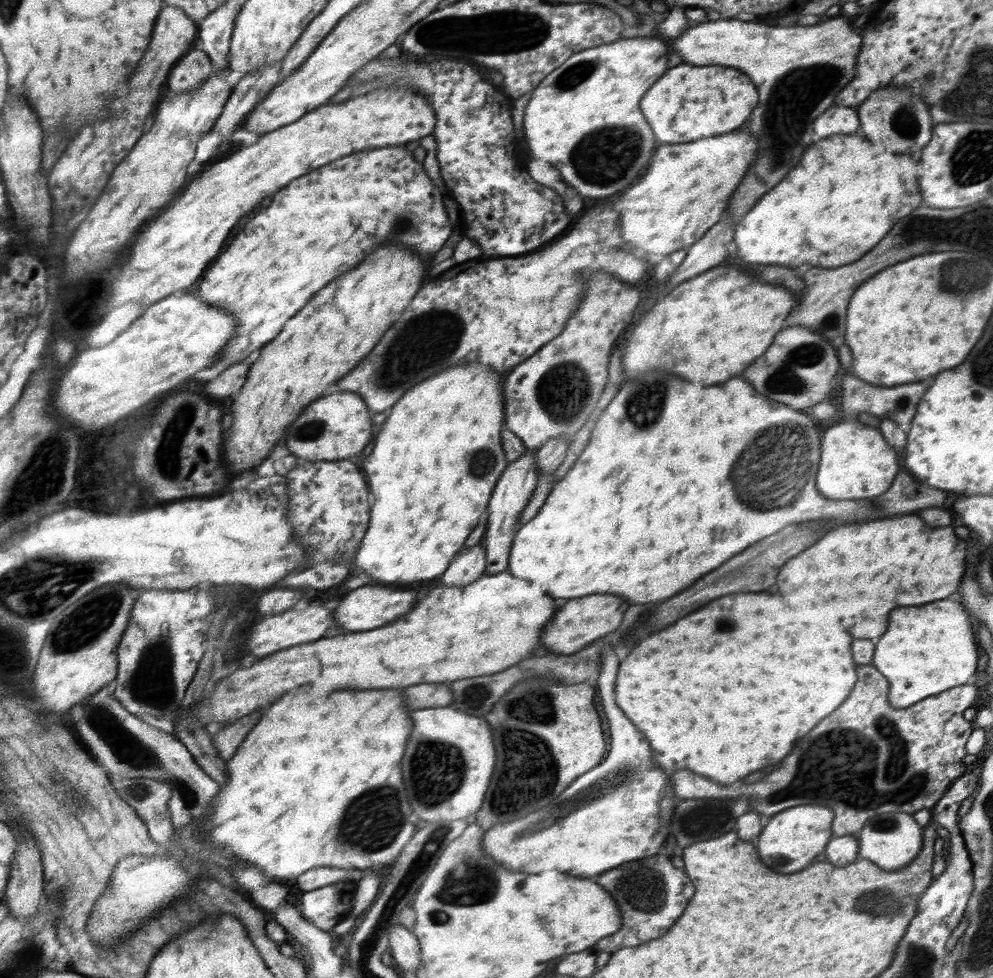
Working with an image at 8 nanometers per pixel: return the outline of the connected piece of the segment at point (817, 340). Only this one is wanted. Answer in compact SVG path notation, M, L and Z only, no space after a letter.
M794 326L776 334L770 350L744 372L744 378L764 396L796 410L806 411L824 399L830 399L830 390L840 372L836 350L812 330Z

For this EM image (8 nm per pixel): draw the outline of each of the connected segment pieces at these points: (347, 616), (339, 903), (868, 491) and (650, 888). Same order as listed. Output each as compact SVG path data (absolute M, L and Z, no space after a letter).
M362 586L358 590L346 592L346 598L342 604L336 608L336 622L350 630L350 632L360 632L360 630L372 630L378 626L388 624L390 620L394 622L396 618L404 616L410 612L410 608L416 604L418 594L412 590L390 590L390 588L378 588L378 586Z
M339 880L334 884L305 891L300 914L316 928L329 931L350 916L358 881Z
M854 420L854 422L842 422L832 428L828 428L822 436L822 456L820 456L820 470L816 478L816 486L822 496L830 500L860 500L860 498L872 498L884 494L892 480L898 474L898 456L892 446L888 446L880 434L880 430L870 425Z
M660 856L640 858L614 870L608 870L598 878L598 884L612 894L621 910L620 930L601 938L593 948L598 952L608 952L610 955L622 948L640 946L654 938L664 936L680 918L680 914L686 910L688 898L694 896L694 884L684 870L672 866L670 860Z

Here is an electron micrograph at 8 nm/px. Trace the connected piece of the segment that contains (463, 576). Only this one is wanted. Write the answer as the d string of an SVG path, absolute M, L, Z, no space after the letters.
M480 546L460 550L436 582L448 586L468 586L468 582L485 574L485 551Z

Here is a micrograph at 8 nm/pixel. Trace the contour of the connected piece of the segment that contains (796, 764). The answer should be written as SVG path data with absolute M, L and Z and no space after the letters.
M872 664L858 668L858 682L850 696L828 718L820 720L812 732L808 732L792 754L780 762L782 768L772 770L754 784L734 782L730 786L716 784L690 770L678 770L672 774L676 798L749 798L752 811L764 816L778 814L780 810L800 804L824 804L834 812L832 834L836 837L857 835L866 820L877 814L906 813L913 815L923 808L931 809L947 792L949 786L966 772L962 758L966 756L966 741L973 731L971 722L964 719L966 708L976 700L974 684L963 684L944 692L926 697L912 706L897 709L889 705L888 679Z

